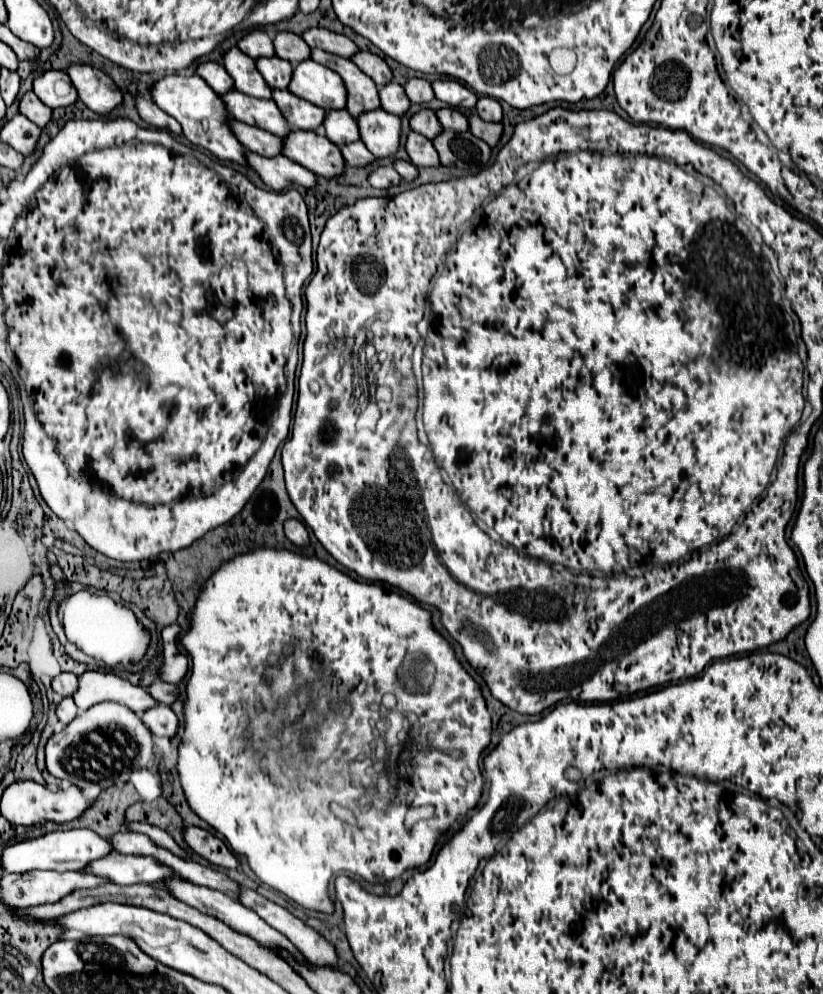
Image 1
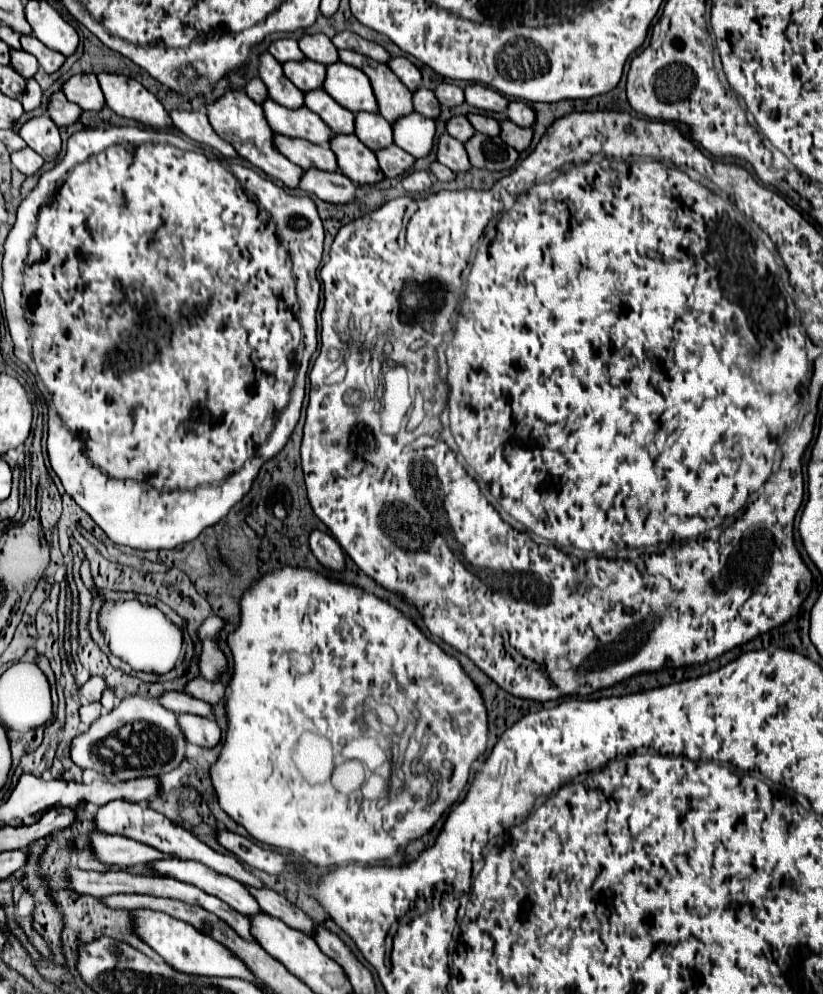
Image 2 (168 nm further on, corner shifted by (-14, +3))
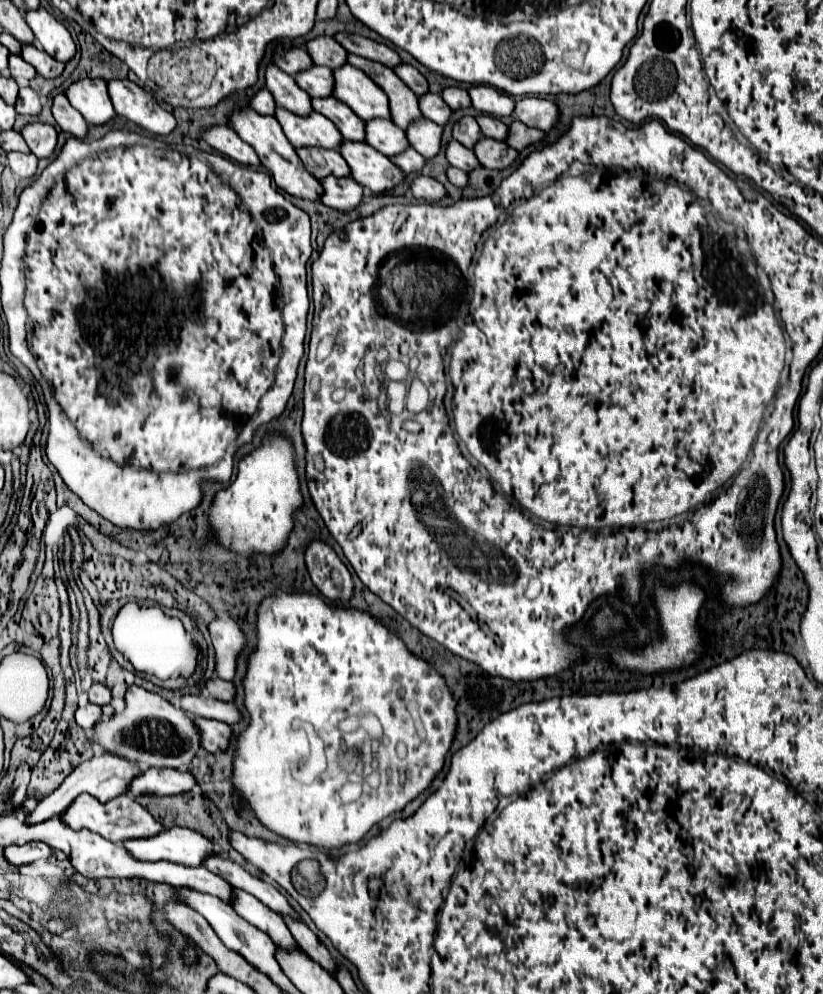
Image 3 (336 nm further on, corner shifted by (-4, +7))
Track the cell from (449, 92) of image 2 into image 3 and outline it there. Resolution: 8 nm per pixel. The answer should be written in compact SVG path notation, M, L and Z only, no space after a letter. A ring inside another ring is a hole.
M446 87L440 97L444 99L444 103L450 107L450 109L460 109L460 107L470 107L470 97L466 93L466 89L460 89L460 87Z

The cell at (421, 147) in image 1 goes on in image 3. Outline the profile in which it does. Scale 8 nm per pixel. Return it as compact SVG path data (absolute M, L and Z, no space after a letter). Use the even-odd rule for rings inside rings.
M450 139L448 145L446 145L446 161L452 165L452 167L458 167L462 171L472 171L474 167L478 167L478 159L474 157L474 151L460 145L458 141Z

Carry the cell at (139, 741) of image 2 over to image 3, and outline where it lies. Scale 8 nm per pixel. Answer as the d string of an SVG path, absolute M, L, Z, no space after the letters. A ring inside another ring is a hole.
M138 685L128 687L126 709L114 713L110 719L100 719L92 729L92 743L100 745L104 753L116 753L134 765L146 767L172 767L190 765L200 747L200 735L192 719L158 693L150 693Z

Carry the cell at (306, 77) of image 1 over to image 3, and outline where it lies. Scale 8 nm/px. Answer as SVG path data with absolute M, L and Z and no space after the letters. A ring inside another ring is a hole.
M348 63L334 71L332 95L338 101L344 101L364 121L374 117L390 117L386 93L360 69Z

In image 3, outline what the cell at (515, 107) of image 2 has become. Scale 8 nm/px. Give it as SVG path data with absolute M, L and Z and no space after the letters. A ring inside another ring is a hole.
M526 97L526 99L516 101L514 117L528 127L548 131L558 119L558 107L552 101L546 101L546 99Z

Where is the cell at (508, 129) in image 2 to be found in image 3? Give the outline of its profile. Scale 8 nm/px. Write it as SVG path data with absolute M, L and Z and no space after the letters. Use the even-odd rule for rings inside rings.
M512 121L508 127L508 137L506 137L506 145L510 145L516 151L526 149L530 143L536 143L544 137L544 131L540 129L532 129L520 121Z

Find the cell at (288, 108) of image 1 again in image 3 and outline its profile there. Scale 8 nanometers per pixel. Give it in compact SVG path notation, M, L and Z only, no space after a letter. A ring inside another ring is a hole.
M314 97L312 109L328 117L340 129L344 139L364 141L364 121L358 119L358 115L336 97Z

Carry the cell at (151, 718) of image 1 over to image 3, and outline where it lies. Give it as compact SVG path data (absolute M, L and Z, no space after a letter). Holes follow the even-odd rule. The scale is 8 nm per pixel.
M196 717L194 725L196 725L196 729L200 729L200 745L208 753L224 751L228 747L230 725L220 723L216 719L204 719L204 717Z

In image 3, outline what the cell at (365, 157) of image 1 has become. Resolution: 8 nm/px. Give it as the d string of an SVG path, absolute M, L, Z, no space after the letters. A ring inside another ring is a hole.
M412 147L404 149L404 153L398 153L396 157L390 157L390 161L392 161L396 167L400 167L404 173L420 171L420 169L424 167L424 163L426 163L426 159L424 159L420 153L416 153Z

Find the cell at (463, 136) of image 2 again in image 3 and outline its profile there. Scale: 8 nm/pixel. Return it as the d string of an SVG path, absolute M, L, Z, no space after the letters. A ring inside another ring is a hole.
M462 117L458 123L454 123L452 127L452 137L462 143L464 147L472 147L478 141L480 135L480 127L474 121L474 117Z

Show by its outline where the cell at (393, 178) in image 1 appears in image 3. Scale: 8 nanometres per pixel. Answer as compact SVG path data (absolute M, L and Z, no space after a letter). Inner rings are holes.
M418 175L418 177L410 183L410 191L412 191L414 197L426 199L426 201L430 201L430 203L440 201L440 199L446 195L442 183L434 181L432 177L426 177L426 175Z

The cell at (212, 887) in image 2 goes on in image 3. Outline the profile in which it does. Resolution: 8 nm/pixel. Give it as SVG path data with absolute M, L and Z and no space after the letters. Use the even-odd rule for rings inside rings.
M234 887L234 893L236 893L236 901L232 901L232 909L242 919L246 919L248 923L252 923L260 931L268 933L270 939L276 945L280 945L284 949L294 949L296 947L296 941L288 933L288 927L286 927L286 923L282 921L280 915L276 915L272 909L264 907L256 897L252 897L250 893L244 893L242 889Z

